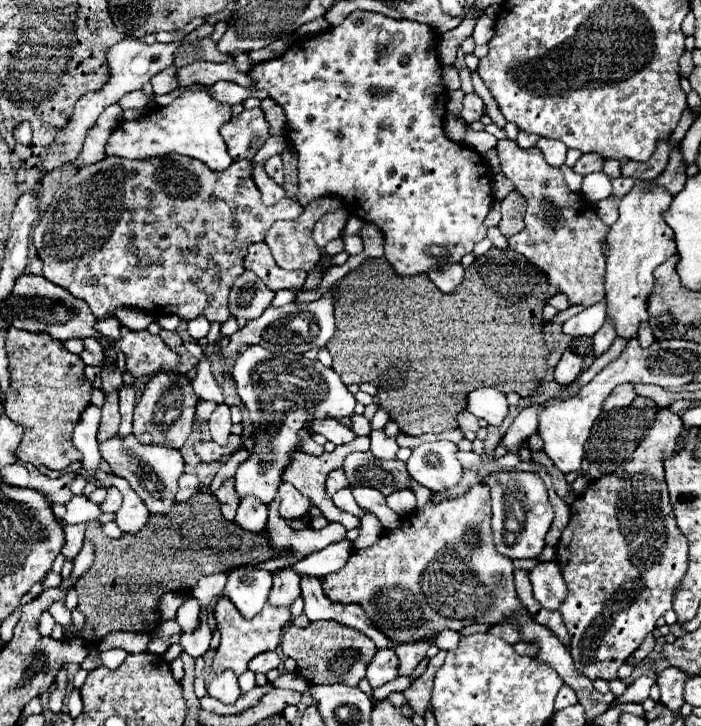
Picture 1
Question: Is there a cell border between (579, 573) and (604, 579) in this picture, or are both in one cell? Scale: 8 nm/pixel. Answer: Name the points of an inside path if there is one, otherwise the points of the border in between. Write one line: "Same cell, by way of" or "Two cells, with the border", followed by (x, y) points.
Same cell, by way of (581, 571)

